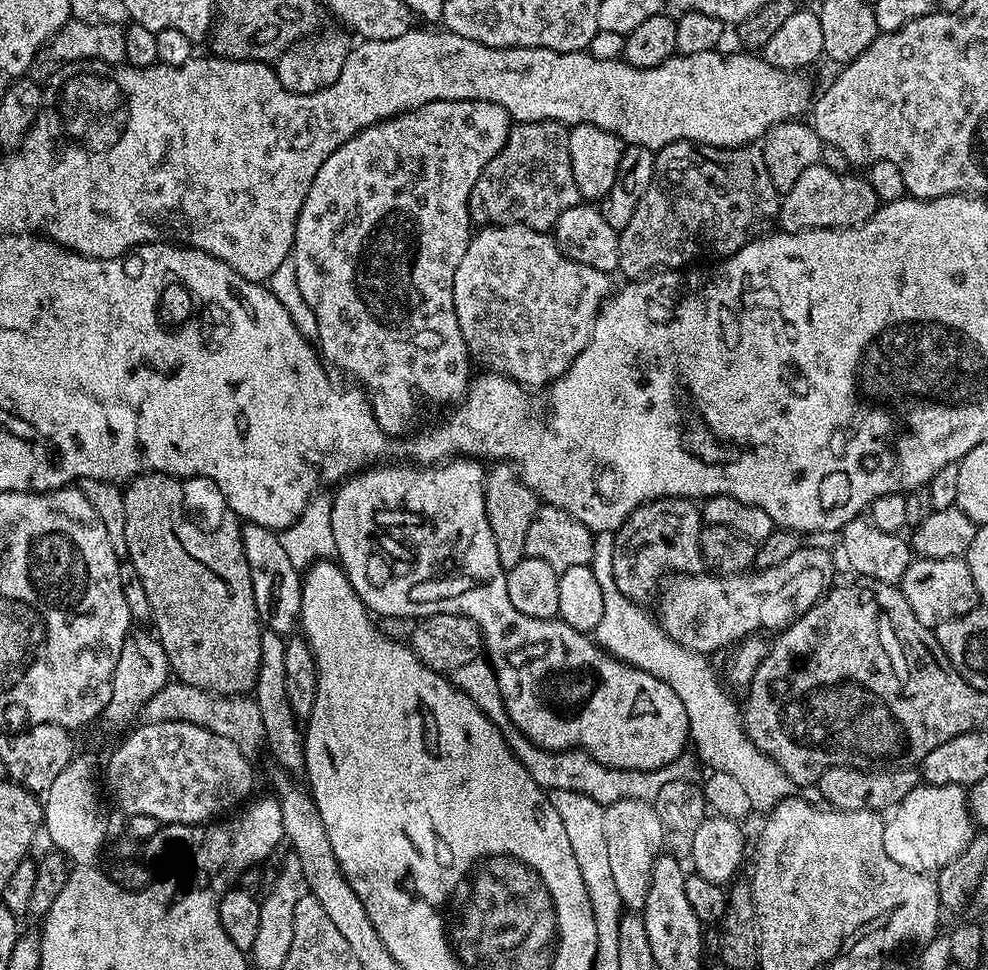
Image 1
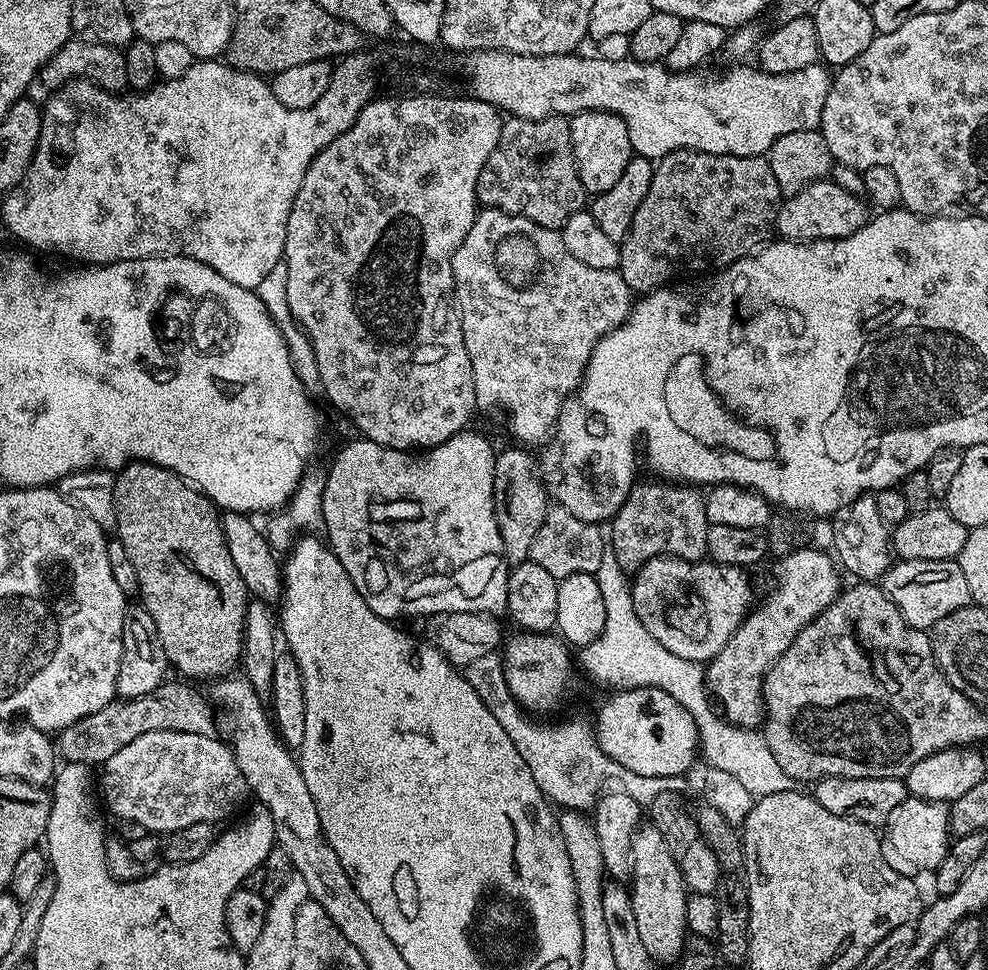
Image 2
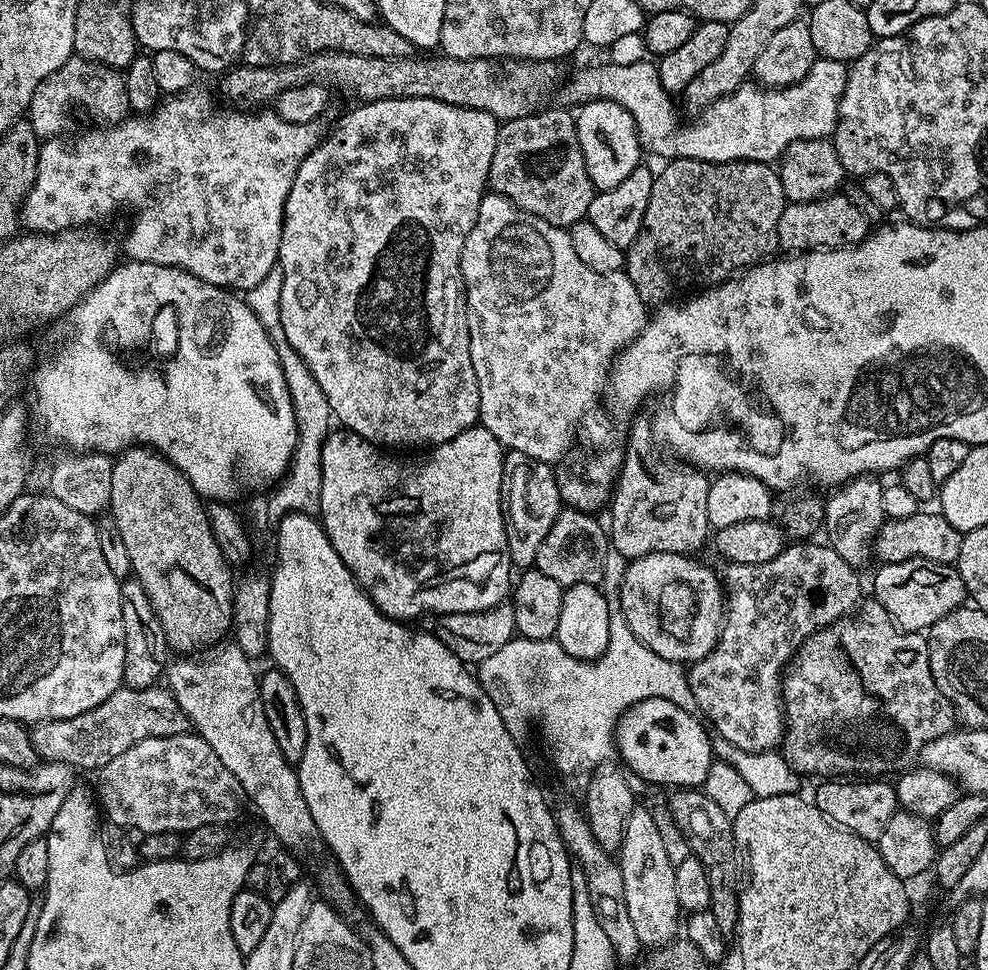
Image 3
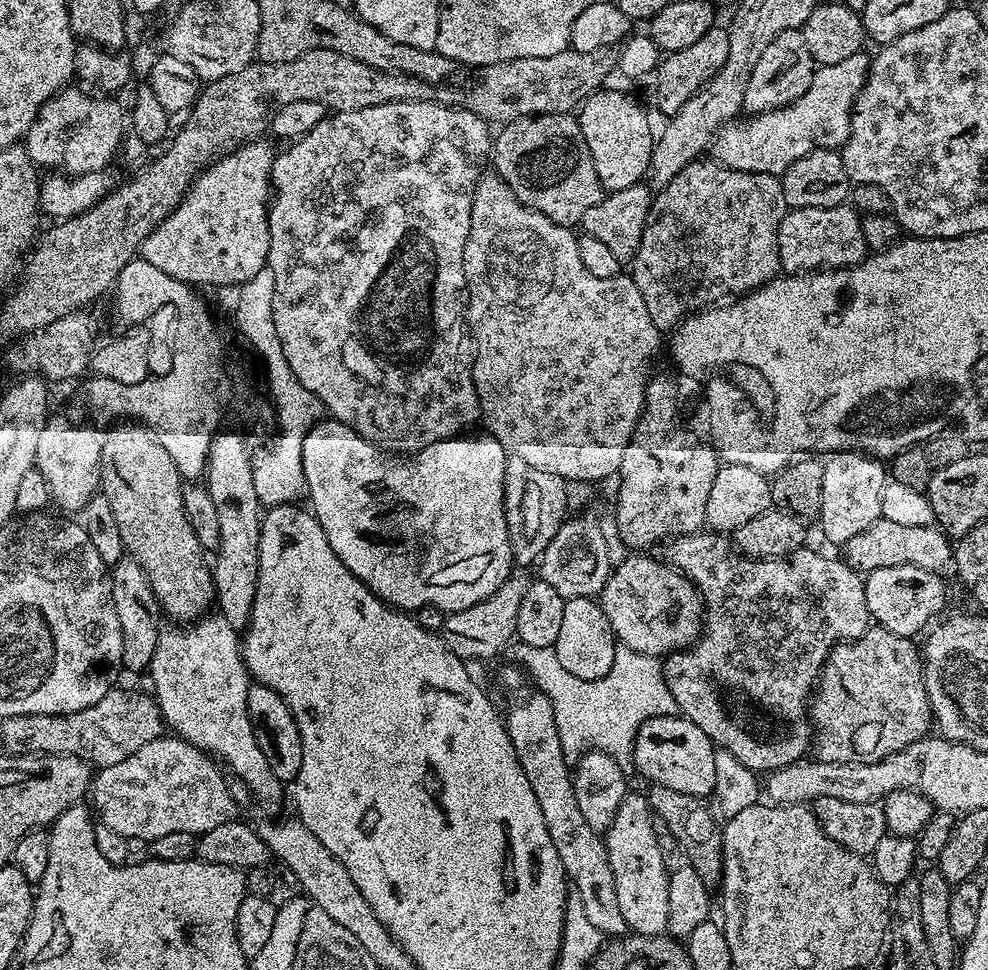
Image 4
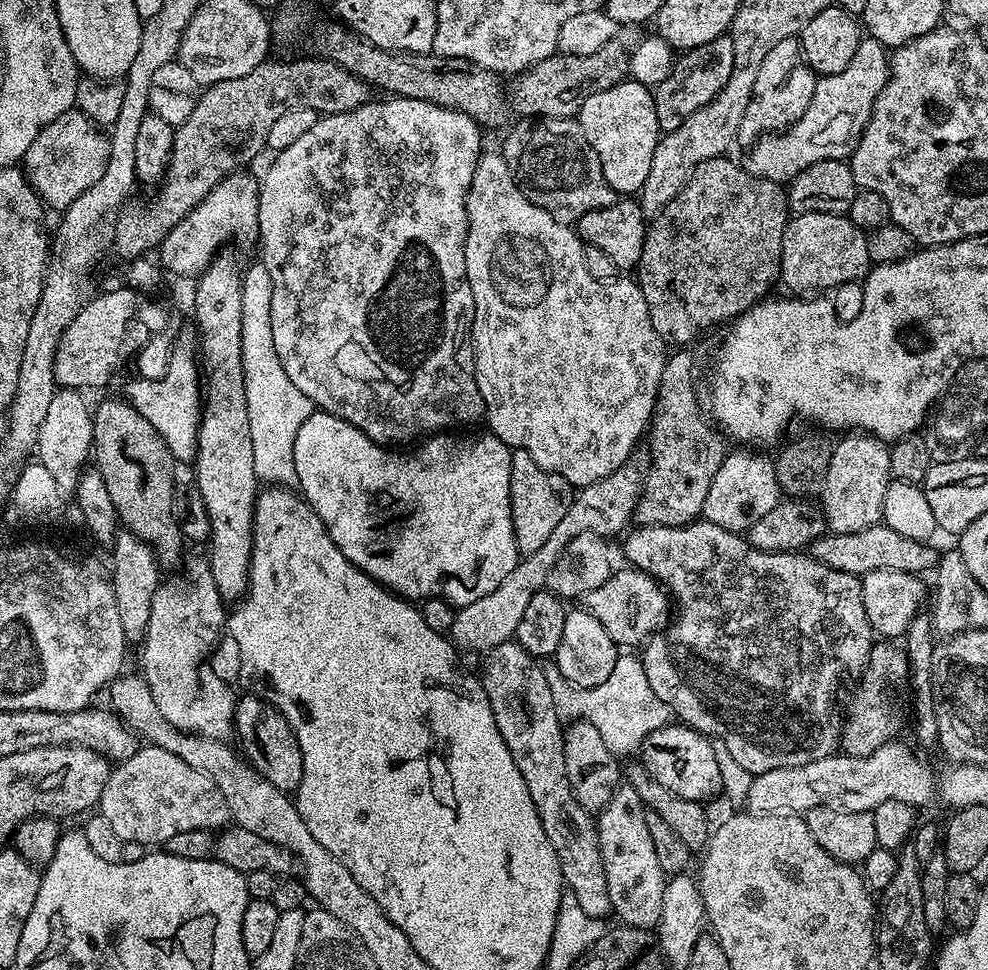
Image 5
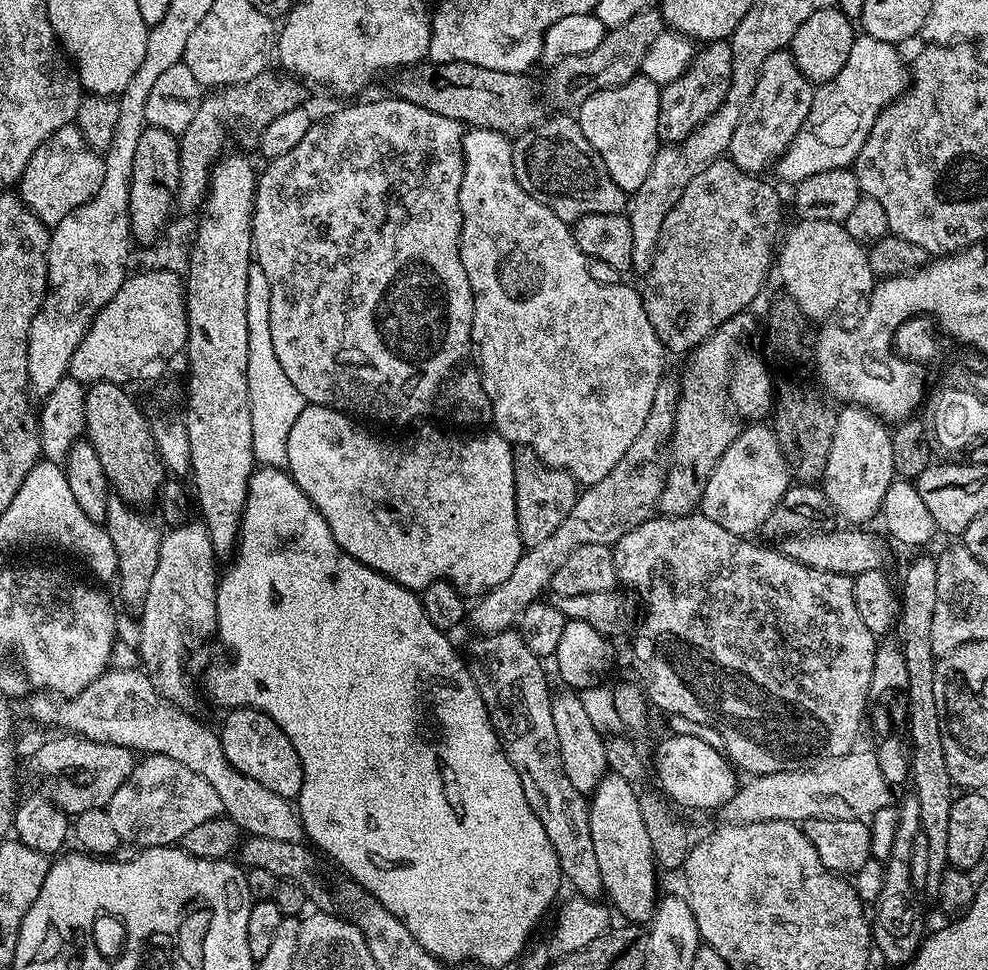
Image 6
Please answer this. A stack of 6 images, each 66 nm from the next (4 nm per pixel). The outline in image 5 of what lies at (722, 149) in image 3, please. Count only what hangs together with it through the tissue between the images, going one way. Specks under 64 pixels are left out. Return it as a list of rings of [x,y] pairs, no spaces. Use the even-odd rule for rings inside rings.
[[[871,38],[861,39],[854,58],[850,58],[844,70],[817,79],[814,98],[810,98],[806,112],[785,131],[761,136],[747,149],[748,157],[742,160],[742,167],[750,174],[784,186],[814,162],[851,157],[872,106],[888,81],[889,63],[890,56],[884,45]]]

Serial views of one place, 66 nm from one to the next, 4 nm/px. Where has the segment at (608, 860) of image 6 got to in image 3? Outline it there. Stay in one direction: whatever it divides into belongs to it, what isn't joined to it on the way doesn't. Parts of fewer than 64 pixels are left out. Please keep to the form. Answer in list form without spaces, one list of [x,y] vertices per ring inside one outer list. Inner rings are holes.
[[[637,806],[632,809],[618,853],[622,891],[626,894],[626,911],[629,912],[634,930],[644,946],[668,944],[677,938],[682,928],[682,909],[678,902],[678,890],[674,886],[676,865],[670,862],[670,857],[666,854],[652,814],[651,807]]]

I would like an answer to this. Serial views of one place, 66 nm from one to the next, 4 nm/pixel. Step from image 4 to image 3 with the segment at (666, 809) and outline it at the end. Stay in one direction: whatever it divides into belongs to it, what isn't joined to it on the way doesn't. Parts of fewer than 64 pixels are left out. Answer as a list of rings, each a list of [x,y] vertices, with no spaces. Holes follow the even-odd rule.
[[[675,789],[669,793],[667,811],[675,820],[675,824],[683,831],[686,837],[689,851],[698,856],[707,874],[707,882],[710,886],[709,911],[714,914],[724,936],[731,937],[735,933],[739,901],[738,882],[738,845],[733,838],[733,819],[712,801],[701,789]]]

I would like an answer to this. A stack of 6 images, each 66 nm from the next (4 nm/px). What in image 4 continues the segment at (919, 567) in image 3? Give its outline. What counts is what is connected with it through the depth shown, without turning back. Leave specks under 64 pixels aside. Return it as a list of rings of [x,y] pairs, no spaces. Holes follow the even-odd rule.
[[[913,564],[882,566],[882,570],[867,573],[864,576],[864,589],[869,617],[879,627],[894,634],[909,638],[919,637],[919,632],[923,633],[948,604],[948,584],[942,577],[940,572],[931,572]]]

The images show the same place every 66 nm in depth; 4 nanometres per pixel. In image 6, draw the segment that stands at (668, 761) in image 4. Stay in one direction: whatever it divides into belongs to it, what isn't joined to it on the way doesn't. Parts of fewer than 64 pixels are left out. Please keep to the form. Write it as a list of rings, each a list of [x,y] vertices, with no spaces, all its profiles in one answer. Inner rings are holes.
[[[666,736],[657,746],[652,758],[650,756],[650,764],[653,769],[656,767],[659,791],[673,805],[719,810],[723,804],[730,802],[730,798],[734,798],[738,787],[738,774],[723,751],[714,750],[714,747],[702,742],[697,736]]]

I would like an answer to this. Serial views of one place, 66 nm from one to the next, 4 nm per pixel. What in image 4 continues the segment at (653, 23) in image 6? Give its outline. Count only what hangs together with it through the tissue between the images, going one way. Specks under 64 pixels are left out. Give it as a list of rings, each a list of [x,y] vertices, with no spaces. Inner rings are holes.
[[[570,46],[546,58],[514,58],[501,64],[485,64],[477,71],[480,73],[473,78],[472,84],[449,83],[441,87],[438,100],[441,104],[478,114],[489,125],[503,126],[527,116],[571,113],[588,97],[601,91],[605,87],[604,79],[617,68],[615,47],[579,52]]]

